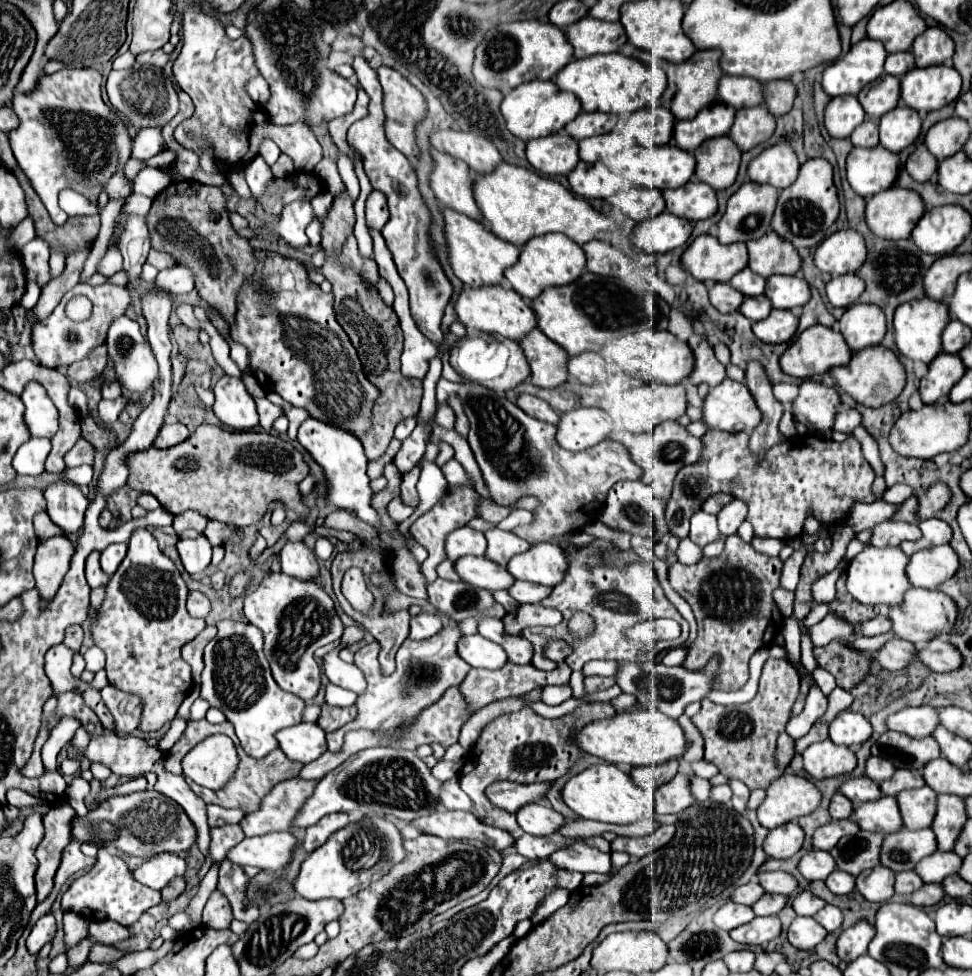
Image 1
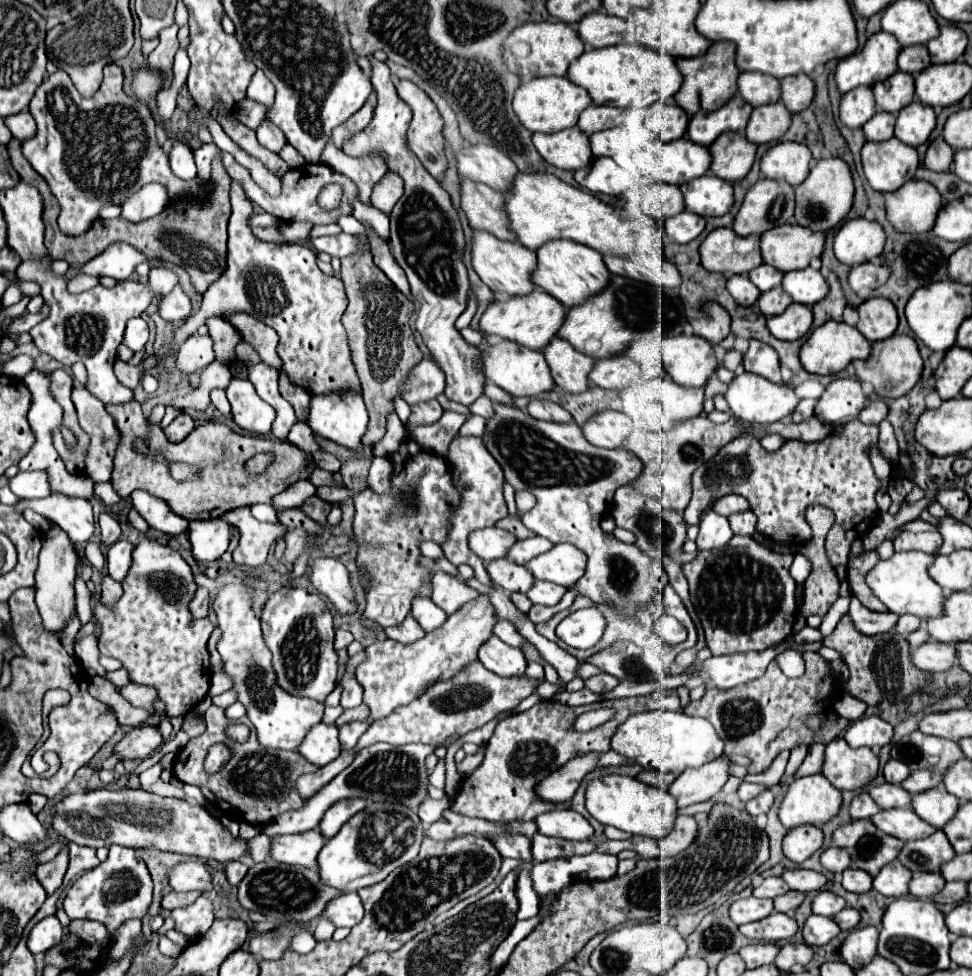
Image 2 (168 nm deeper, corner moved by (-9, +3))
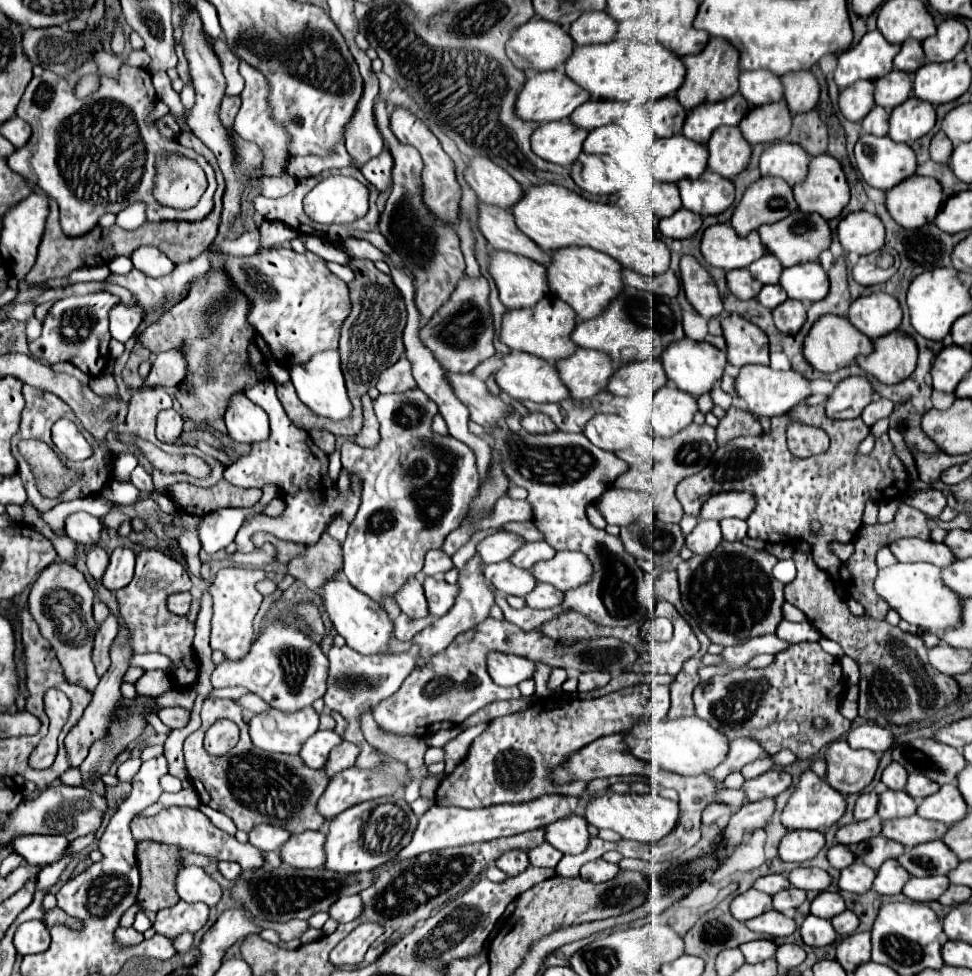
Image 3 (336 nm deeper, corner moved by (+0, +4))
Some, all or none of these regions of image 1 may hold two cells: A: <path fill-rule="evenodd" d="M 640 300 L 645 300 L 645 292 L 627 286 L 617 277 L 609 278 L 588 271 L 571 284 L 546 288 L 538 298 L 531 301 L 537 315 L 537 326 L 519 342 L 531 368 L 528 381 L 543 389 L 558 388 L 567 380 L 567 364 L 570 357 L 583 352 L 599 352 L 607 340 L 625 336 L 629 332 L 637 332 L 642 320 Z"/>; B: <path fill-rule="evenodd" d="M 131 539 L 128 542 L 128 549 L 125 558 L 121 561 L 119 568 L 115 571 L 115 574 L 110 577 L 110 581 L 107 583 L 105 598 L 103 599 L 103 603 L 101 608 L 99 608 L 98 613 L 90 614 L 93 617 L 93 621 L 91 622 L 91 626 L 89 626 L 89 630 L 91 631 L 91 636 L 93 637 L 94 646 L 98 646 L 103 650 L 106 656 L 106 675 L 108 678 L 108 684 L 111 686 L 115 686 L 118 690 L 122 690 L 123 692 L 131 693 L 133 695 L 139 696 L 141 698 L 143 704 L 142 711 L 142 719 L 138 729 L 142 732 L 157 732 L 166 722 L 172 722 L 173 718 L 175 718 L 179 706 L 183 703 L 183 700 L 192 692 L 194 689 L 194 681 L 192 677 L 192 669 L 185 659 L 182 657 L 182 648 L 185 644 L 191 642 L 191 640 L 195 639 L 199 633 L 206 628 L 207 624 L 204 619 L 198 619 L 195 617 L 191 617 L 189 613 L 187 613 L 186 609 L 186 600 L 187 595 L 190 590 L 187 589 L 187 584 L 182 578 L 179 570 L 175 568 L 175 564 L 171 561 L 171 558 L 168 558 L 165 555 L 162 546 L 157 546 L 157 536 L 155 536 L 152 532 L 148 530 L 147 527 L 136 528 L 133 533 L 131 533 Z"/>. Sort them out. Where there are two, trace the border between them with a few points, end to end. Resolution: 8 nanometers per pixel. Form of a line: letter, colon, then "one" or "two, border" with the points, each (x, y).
A: two, border (536, 327), (556, 342), (570, 356)
B: one

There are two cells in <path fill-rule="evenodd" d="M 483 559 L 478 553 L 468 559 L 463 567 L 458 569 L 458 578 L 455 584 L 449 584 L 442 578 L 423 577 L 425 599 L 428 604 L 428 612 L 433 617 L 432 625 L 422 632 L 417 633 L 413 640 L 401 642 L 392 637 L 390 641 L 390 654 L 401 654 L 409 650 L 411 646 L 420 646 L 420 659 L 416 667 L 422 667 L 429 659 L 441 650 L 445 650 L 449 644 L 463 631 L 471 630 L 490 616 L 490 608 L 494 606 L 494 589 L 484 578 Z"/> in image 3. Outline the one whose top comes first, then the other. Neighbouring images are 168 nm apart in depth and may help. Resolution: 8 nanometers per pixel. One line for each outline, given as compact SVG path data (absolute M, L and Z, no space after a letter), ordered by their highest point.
M478 553L468 559L463 567L458 569L458 578L456 581L458 592L455 595L455 602L450 606L447 614L440 618L433 618L432 625L422 632L417 633L413 640L409 642L401 642L392 637L390 641L390 654L401 654L401 652L409 650L411 646L420 646L420 659L418 659L416 667L422 667L429 662L429 659L441 650L445 650L449 644L461 634L463 631L471 630L471 627L477 626L490 616L490 608L494 606L494 589L487 583L484 578L483 559Z
M423 577L422 585L430 615L433 618L440 618L447 614L450 606L453 606L455 602L455 595L458 592L457 584L449 584L442 578Z

